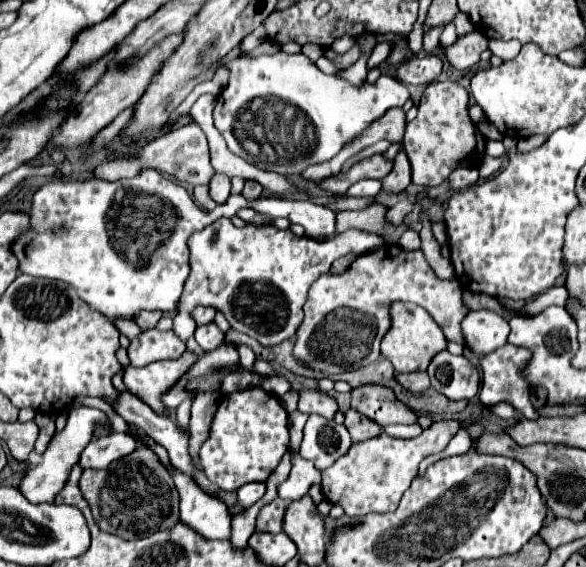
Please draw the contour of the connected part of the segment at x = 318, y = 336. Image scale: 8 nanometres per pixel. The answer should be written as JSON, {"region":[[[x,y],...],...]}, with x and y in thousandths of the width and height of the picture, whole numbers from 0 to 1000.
{"region":[[[652,434],[648,441],[628,444],[611,451],[601,469],[587,483],[549,483],[529,508],[526,529],[519,536],[519,564],[512,571],[512,582],[505,586],[505,610],[502,628],[522,642],[532,653],[556,656],[556,660],[584,660],[594,653],[611,653],[618,646],[628,646],[648,631],[648,603],[655,589],[666,582],[666,540],[672,533],[706,533],[730,547],[730,554],[741,561],[741,568],[754,578],[761,600],[778,607],[795,607],[792,589],[785,578],[785,568],[802,550],[795,536],[788,533],[788,504],[775,494],[751,494],[730,462],[724,459],[720,444],[693,444],[683,434]]]}

